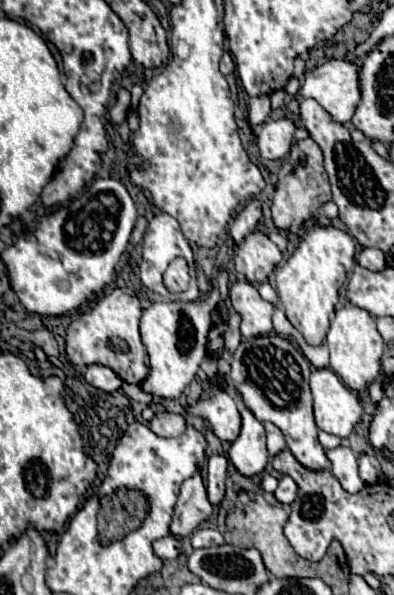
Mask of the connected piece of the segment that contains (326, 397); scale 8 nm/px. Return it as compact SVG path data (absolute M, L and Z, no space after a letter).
M318 368L310 376L316 426L338 438L348 438L362 416L358 396L346 388L330 368Z

